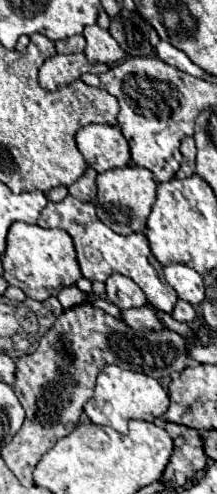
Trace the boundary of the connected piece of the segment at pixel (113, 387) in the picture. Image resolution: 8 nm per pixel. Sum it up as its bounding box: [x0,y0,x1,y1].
[85,365,169,433]

